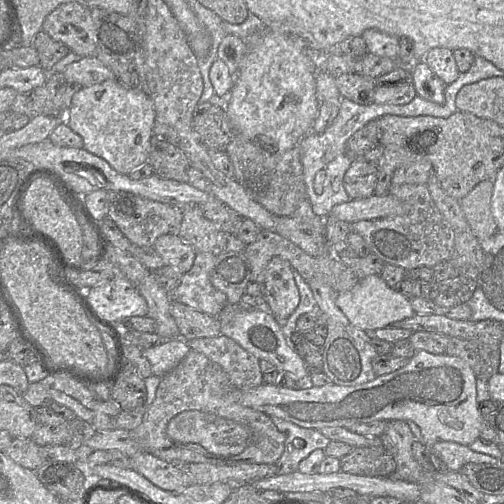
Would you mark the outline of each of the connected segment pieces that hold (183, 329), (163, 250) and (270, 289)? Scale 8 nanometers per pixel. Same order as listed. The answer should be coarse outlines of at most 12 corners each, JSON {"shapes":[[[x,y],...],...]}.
{"shapes":[[[172,300],[171,315],[185,340],[221,334],[218,317]],[[177,234],[159,236],[153,247],[164,266],[182,274],[197,253]],[[273,257],[264,299],[280,326],[300,300],[290,263]]]}

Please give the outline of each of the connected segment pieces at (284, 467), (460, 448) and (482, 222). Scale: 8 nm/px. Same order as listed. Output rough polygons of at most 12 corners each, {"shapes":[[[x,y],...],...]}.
{"shapes":[[[271,417],[285,435],[277,475],[330,443],[319,430]],[[438,441],[430,447],[449,471],[467,463],[496,463],[468,446]],[[493,181],[459,200],[479,240],[498,231],[491,212]]]}

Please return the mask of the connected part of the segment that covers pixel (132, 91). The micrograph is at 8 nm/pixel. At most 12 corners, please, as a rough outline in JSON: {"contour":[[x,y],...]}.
{"contour":[[115,78],[82,87],[65,121],[129,175],[148,162],[155,109]]}

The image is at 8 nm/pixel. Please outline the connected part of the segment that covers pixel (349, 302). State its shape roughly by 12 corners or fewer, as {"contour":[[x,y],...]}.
{"contour":[[380,275],[359,280],[335,303],[363,331],[415,315]]}

